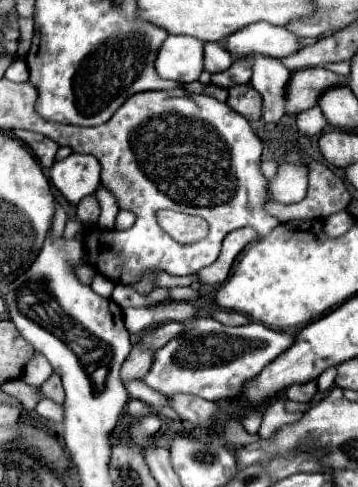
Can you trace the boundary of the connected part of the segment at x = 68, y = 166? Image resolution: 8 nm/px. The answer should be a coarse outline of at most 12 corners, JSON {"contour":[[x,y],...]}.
{"contour":[[71,154],[51,182],[71,202],[99,186],[99,160]]}

